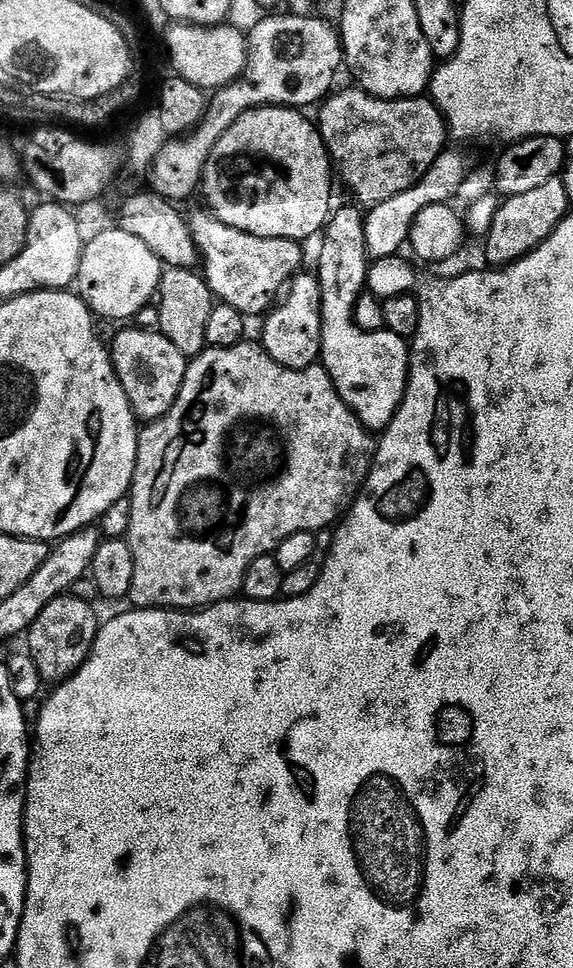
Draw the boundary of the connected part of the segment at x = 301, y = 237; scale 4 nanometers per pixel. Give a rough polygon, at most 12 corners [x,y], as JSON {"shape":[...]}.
{"shape":[[242,114],[208,155],[207,211],[258,238],[319,237],[334,208],[320,130]]}

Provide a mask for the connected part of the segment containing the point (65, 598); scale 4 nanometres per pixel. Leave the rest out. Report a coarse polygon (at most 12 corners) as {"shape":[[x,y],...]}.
{"shape":[[56,596],[26,632],[42,679],[87,662],[102,620],[82,598]]}

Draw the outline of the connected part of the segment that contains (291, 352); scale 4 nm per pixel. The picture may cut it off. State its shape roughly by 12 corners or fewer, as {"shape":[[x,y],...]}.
{"shape":[[293,276],[262,346],[283,368],[320,360],[320,282]]}

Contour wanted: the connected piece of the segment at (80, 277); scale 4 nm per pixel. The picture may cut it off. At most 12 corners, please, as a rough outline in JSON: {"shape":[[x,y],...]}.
{"shape":[[111,226],[84,245],[75,287],[122,322],[160,291],[162,263]]}

